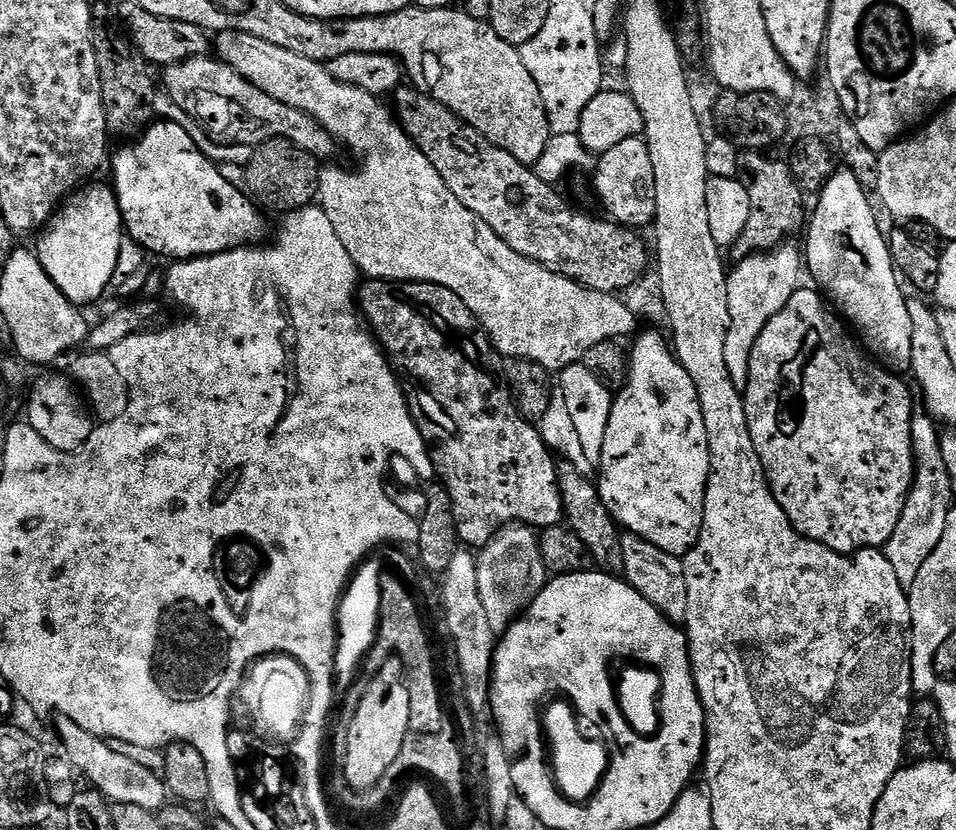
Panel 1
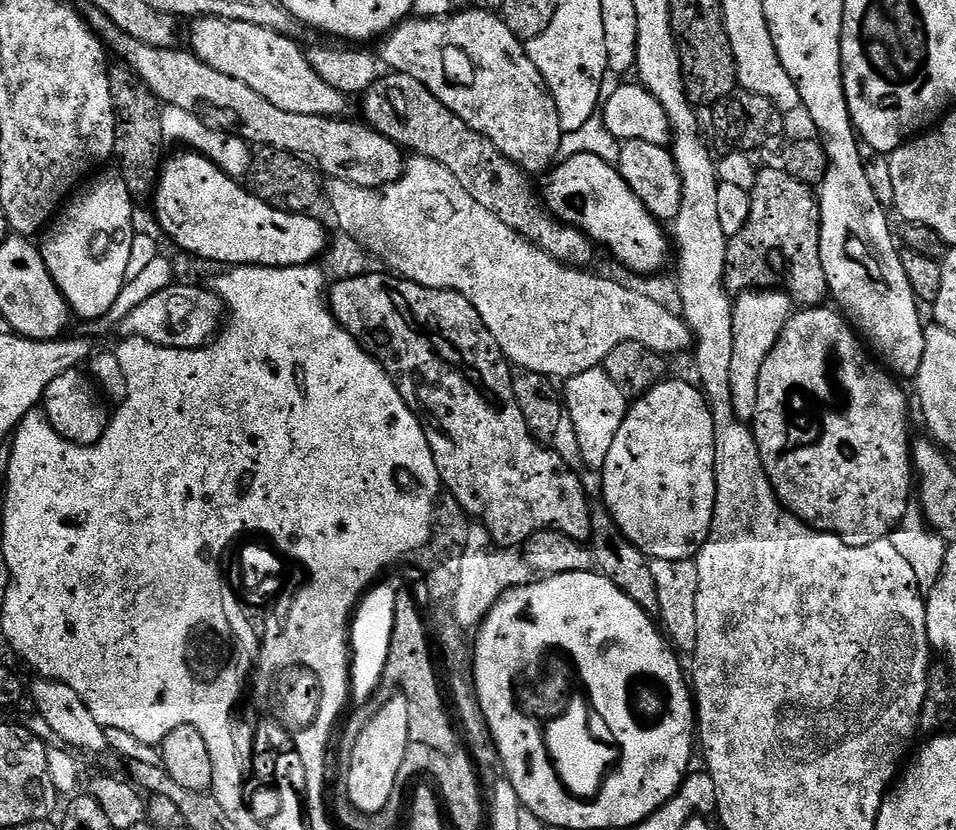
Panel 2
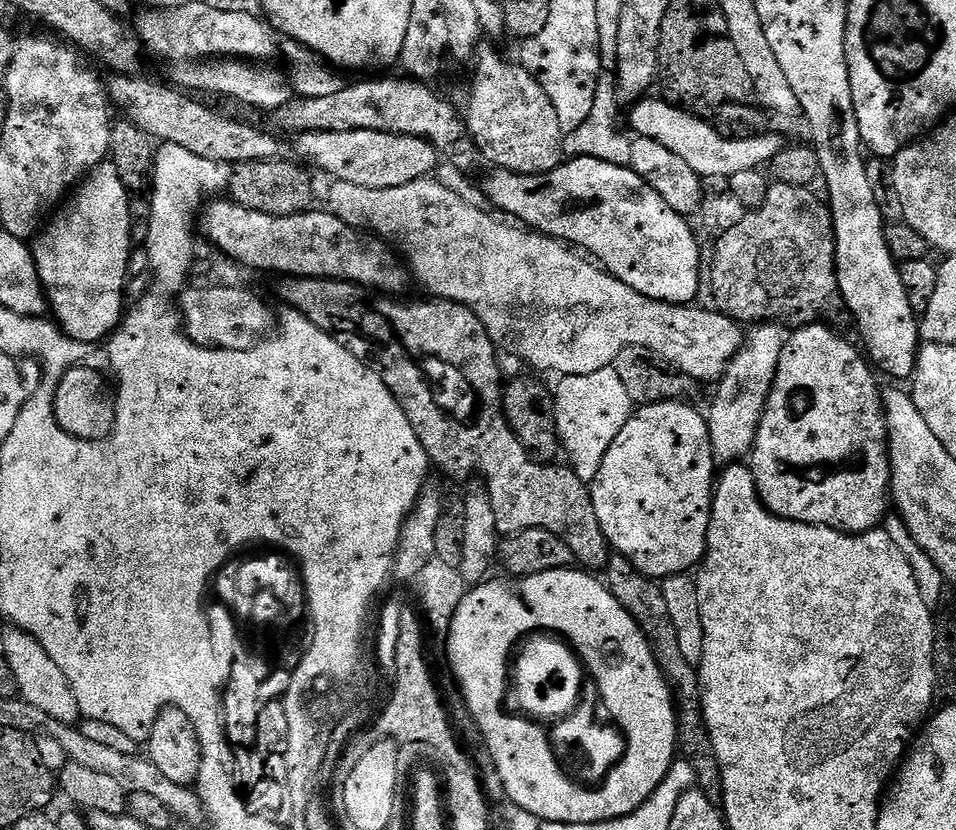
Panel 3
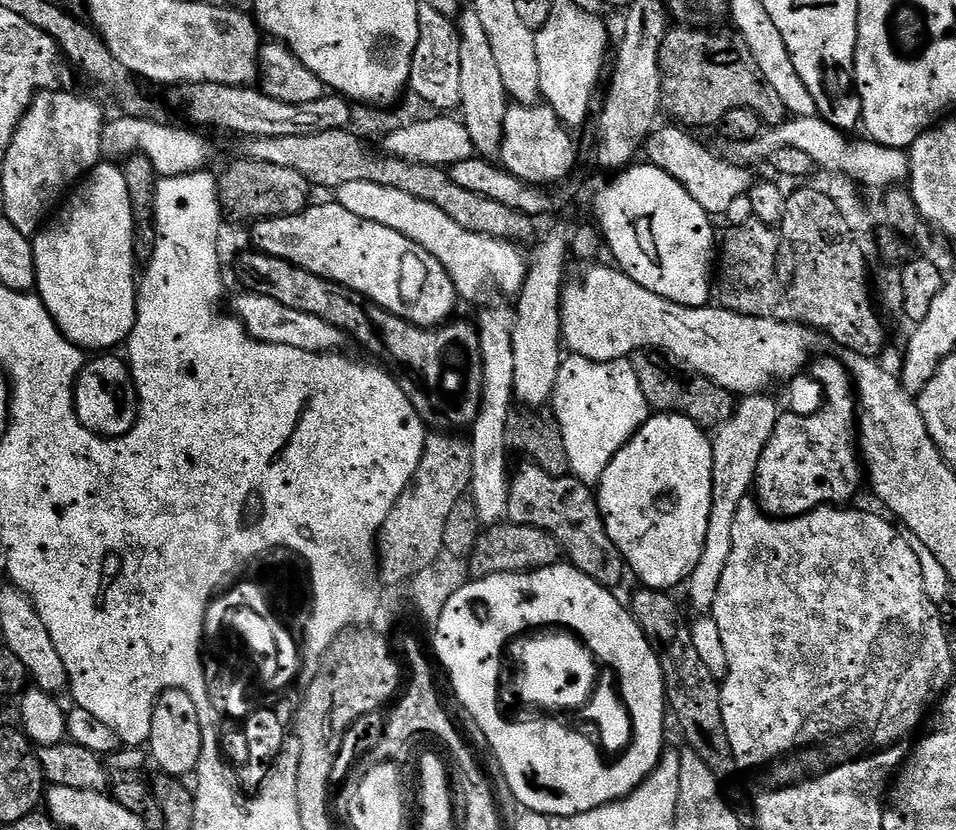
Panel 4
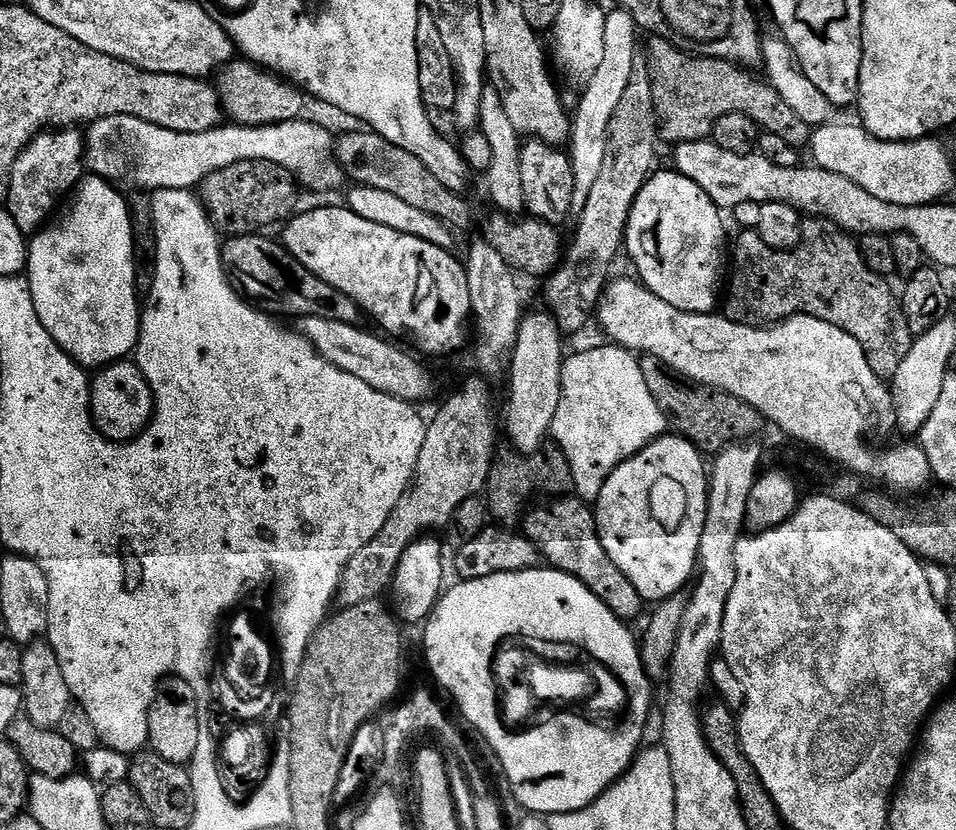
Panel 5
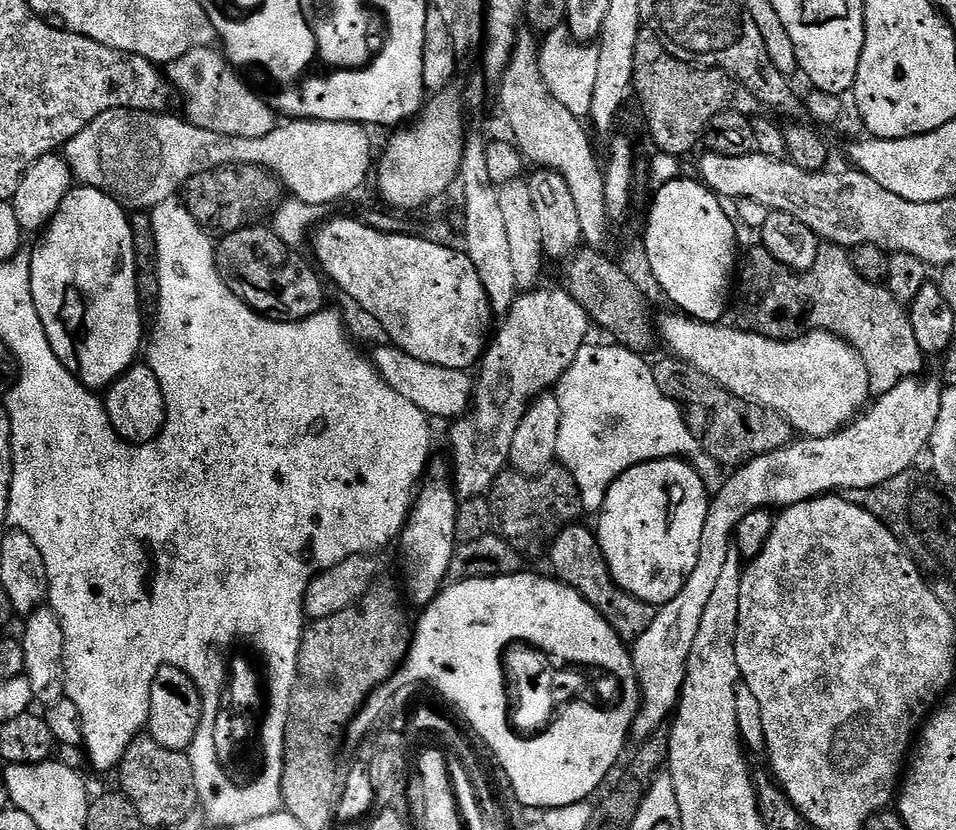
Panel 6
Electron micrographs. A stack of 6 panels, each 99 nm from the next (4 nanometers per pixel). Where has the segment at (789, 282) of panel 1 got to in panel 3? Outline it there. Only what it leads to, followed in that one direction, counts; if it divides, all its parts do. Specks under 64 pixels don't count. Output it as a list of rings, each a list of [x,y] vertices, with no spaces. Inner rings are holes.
[[[760,322],[753,328],[756,329],[747,333],[744,347],[729,362],[715,385],[716,397],[712,400],[712,409],[706,412],[712,454],[724,466],[743,461],[751,453],[768,395],[772,392],[780,355],[789,337],[785,325],[779,322]]]

